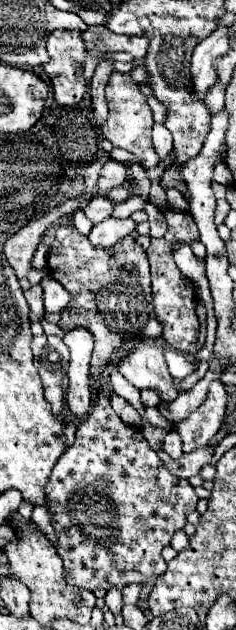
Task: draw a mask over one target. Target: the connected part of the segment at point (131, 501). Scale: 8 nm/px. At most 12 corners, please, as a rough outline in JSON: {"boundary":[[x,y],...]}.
{"boundary":[[99,396],[57,460],[65,580],[147,582],[195,510]]}

